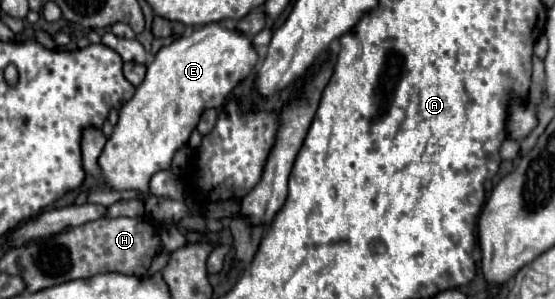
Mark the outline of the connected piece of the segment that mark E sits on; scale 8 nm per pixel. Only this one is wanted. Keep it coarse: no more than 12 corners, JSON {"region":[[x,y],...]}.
{"region":[[219,23],[147,65],[101,155],[103,187],[147,191],[257,65]]}

